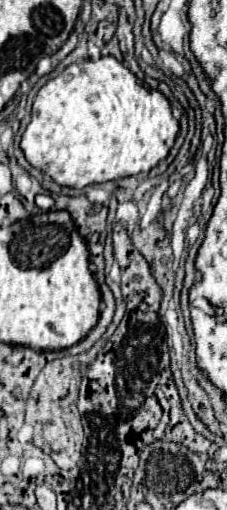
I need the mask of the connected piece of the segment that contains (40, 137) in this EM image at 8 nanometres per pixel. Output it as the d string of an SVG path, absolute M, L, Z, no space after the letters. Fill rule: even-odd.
M100 57L96 61L86 59L84 63L68 65L38 91L32 105L32 121L22 135L20 147L28 163L48 173L58 185L82 189L94 183L148 173L166 159L178 129L180 127L172 115L172 105L160 91L150 89L114 57Z

